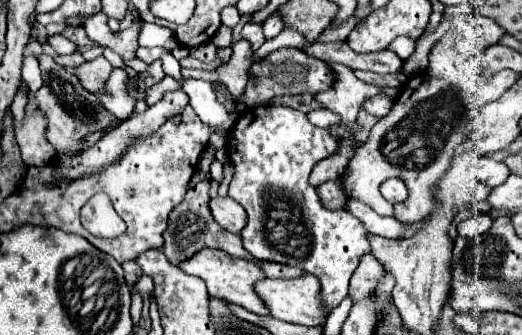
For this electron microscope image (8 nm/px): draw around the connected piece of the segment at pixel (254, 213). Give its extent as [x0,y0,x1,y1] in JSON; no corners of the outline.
[227,106,369,314]

